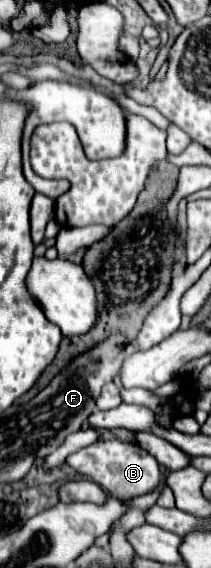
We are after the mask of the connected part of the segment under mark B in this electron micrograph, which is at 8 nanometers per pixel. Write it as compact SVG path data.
M118 438L98 440L90 446L80 448L78 452L72 452L68 456L68 464L76 468L78 472L86 474L96 484L100 484L108 494L112 494L114 498L122 498L122 500L154 490L156 482L160 480L160 466L156 458L150 452L146 452L142 446L132 444L132 442L122 442Z

